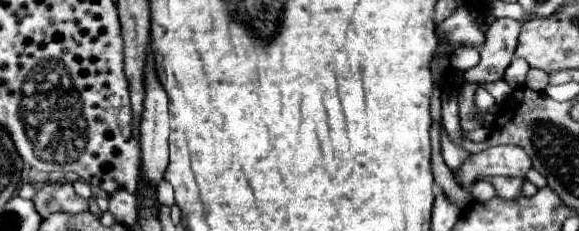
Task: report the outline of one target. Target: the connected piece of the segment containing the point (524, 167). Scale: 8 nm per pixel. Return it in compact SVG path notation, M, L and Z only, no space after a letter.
M498 145L482 153L472 155L458 171L456 179L462 185L480 181L484 175L504 175L504 177L526 177L532 169L530 157L522 147Z

